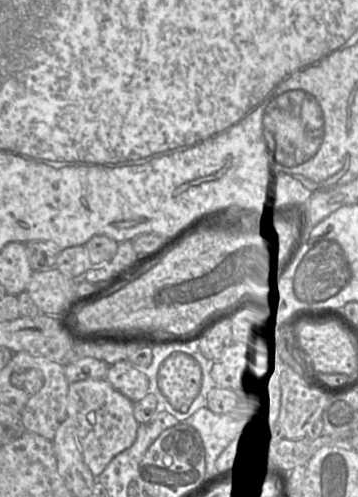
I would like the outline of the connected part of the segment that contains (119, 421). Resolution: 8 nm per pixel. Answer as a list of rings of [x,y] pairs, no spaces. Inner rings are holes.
[[[85,379],[69,384],[67,416],[72,420],[83,459],[96,478],[115,456],[135,442],[140,424],[134,417],[133,405],[106,379]]]

